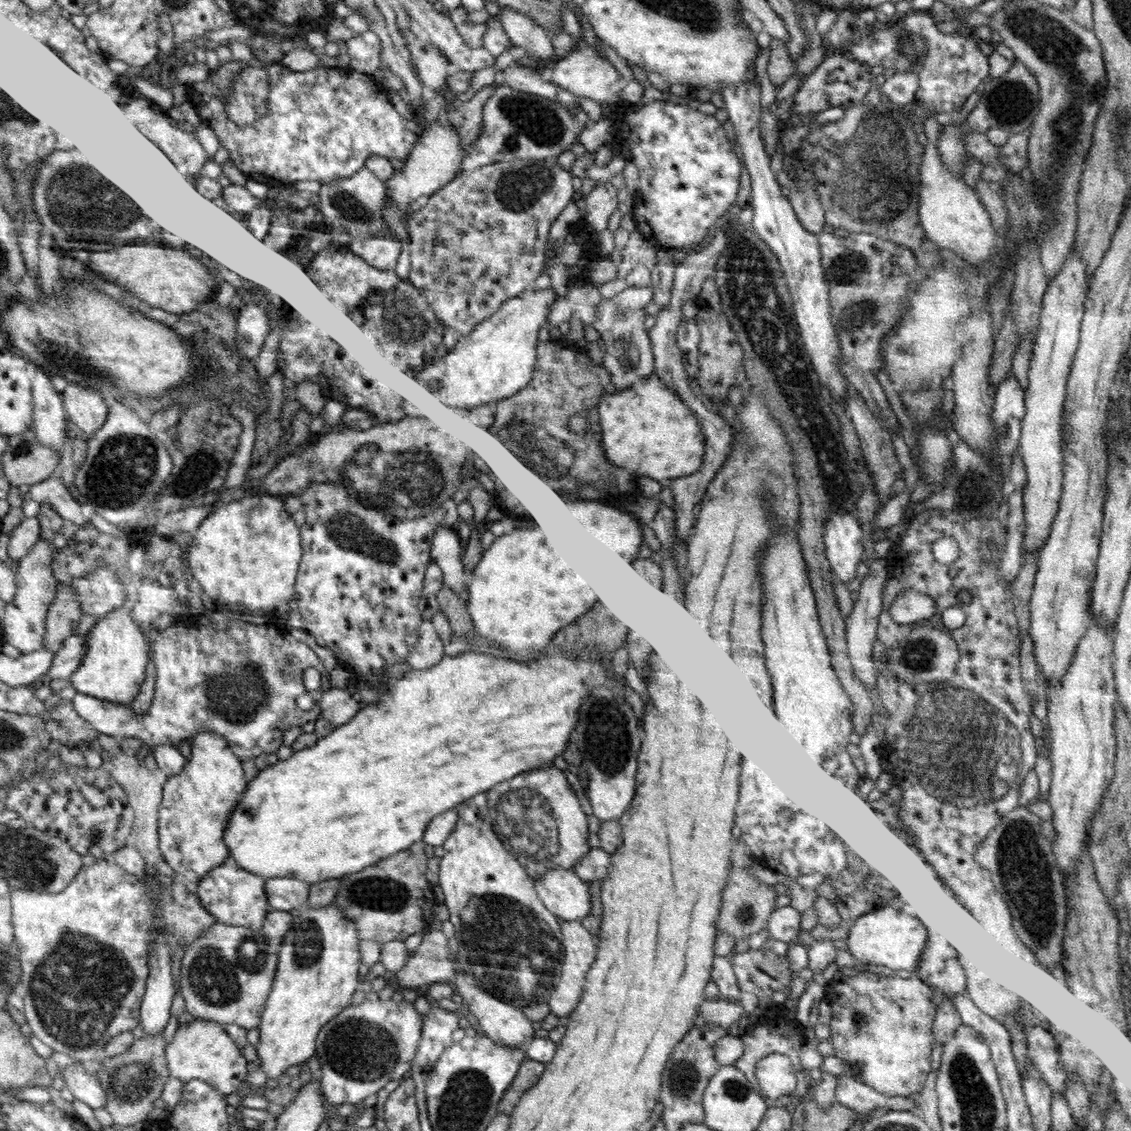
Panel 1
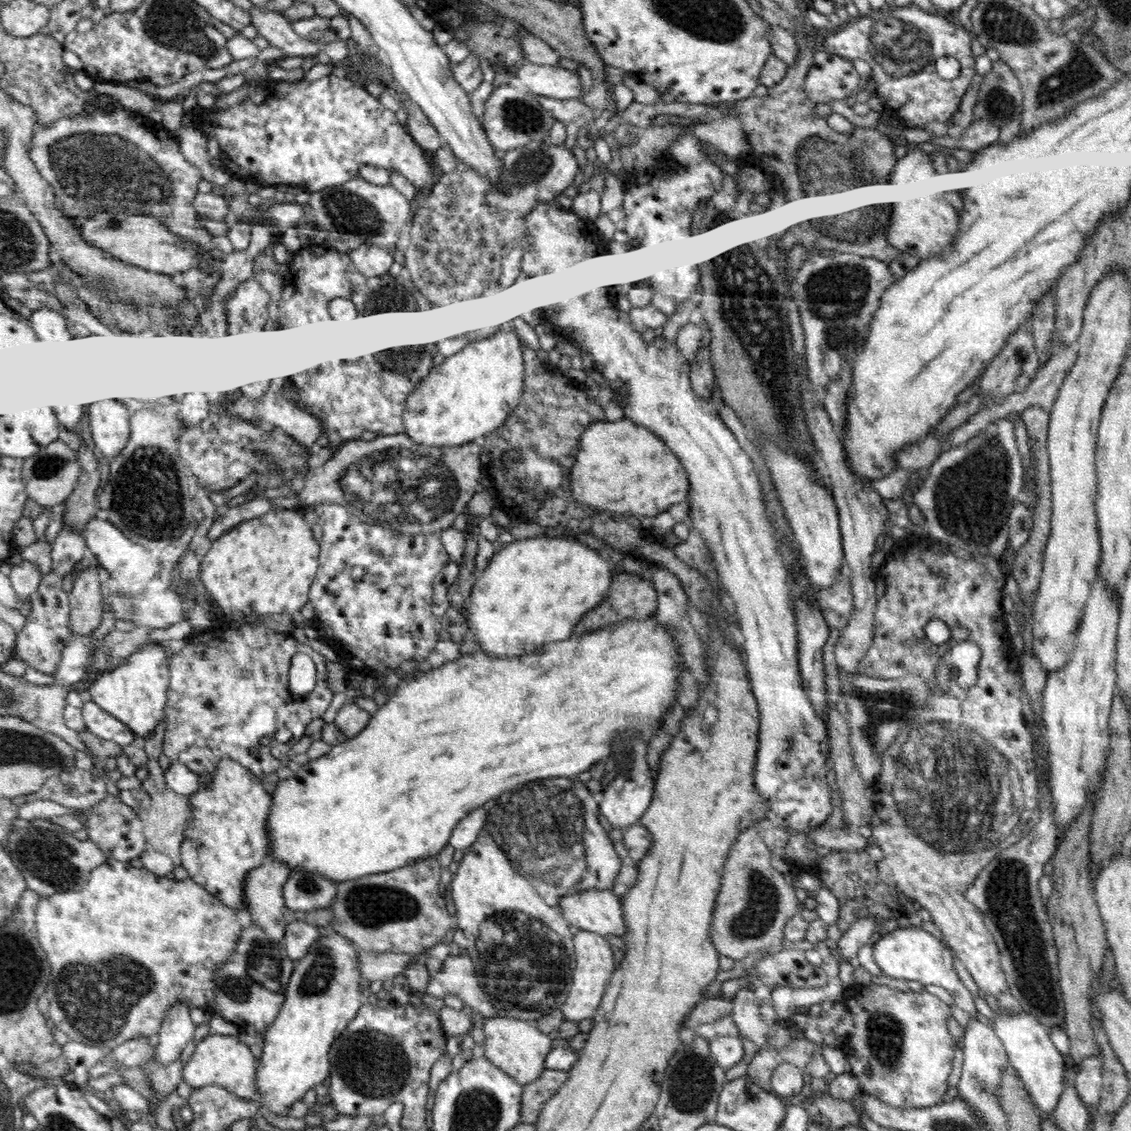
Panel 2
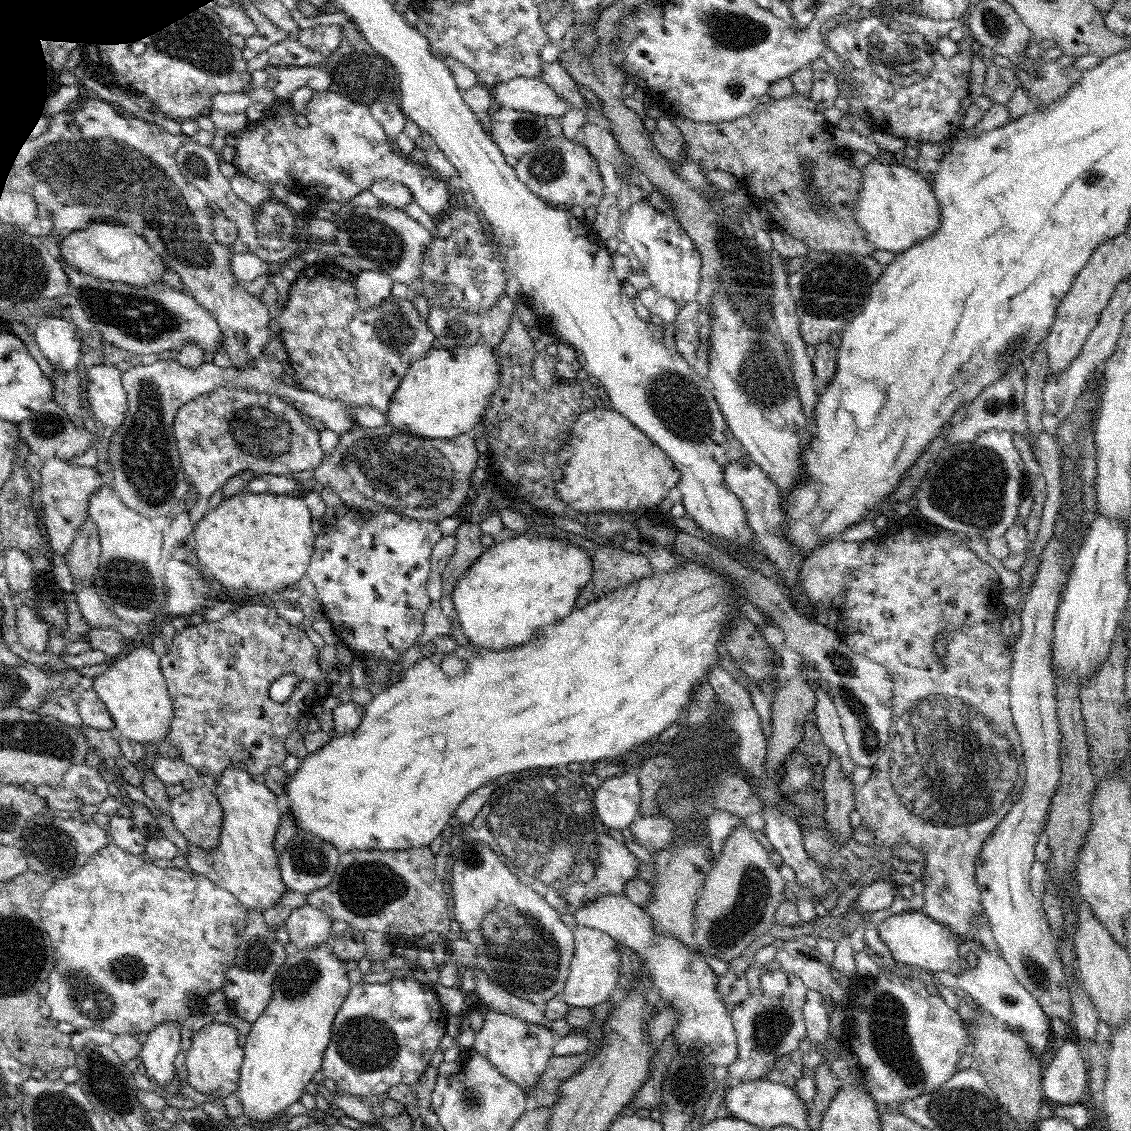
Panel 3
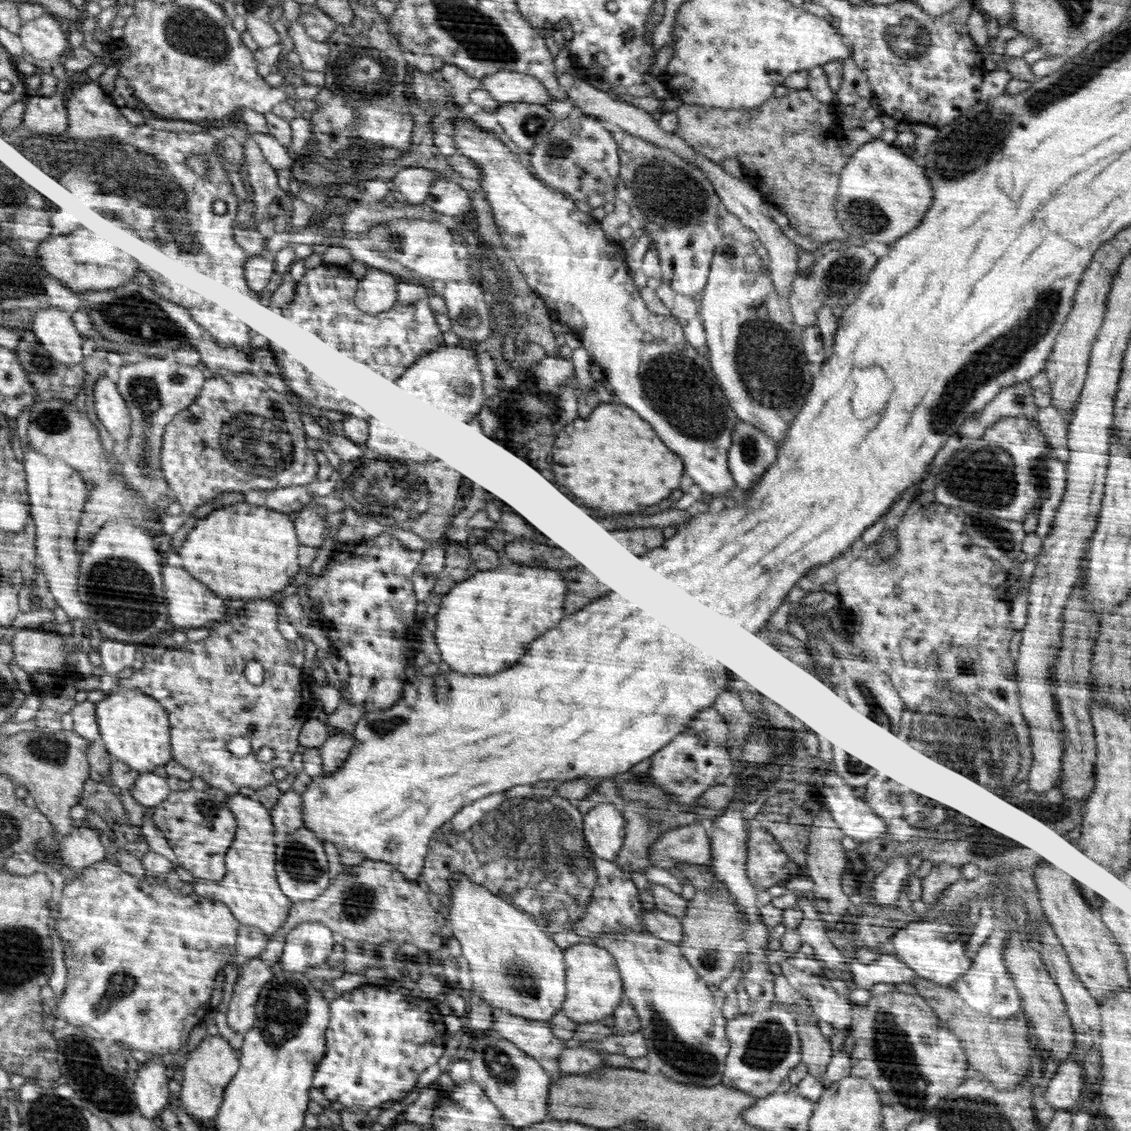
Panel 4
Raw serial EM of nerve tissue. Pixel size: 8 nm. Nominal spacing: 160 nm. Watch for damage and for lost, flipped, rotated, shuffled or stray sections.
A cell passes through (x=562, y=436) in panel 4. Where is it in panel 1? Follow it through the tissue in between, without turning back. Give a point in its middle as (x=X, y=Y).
(x=647, y=429)

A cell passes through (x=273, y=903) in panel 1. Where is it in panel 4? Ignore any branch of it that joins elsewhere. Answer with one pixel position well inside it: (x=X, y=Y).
(x=302, y=864)

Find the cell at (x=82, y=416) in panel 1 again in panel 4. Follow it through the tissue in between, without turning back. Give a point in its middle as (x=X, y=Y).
(x=115, y=416)

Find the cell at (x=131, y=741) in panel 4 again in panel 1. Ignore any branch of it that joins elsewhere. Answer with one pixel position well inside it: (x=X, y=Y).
(x=116, y=665)

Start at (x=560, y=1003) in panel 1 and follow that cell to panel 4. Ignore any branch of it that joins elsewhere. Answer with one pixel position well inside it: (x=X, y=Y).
(x=595, y=987)

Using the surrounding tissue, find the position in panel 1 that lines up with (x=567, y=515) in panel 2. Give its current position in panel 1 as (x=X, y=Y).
(x=574, y=489)

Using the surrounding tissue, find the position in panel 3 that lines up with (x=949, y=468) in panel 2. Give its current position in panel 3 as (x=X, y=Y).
(x=947, y=459)

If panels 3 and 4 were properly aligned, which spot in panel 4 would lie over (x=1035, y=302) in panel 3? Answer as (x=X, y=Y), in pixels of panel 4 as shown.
(x=1044, y=288)

